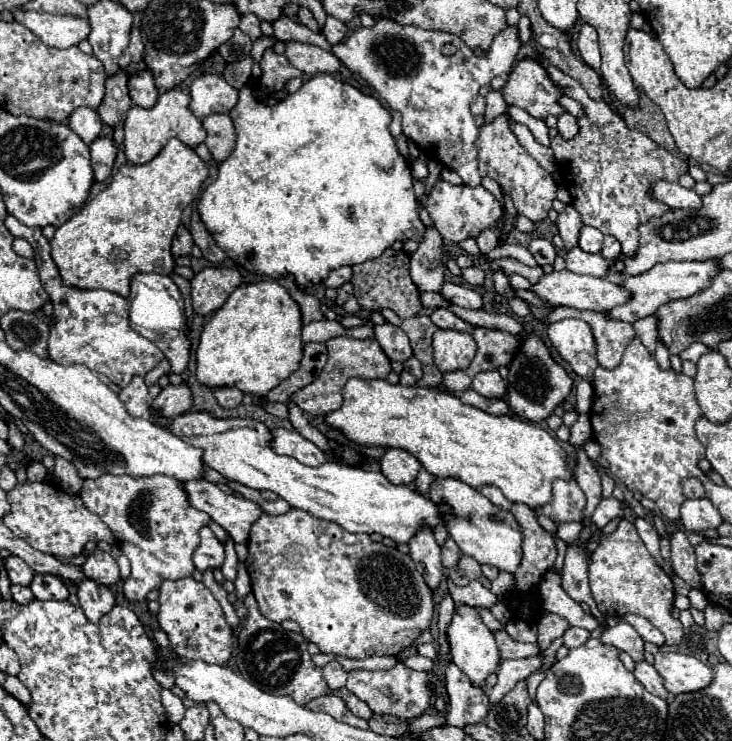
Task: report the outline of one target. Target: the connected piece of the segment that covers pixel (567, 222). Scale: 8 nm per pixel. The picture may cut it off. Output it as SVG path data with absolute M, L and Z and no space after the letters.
M566 205L566 209L558 215L558 233L566 245L566 249L572 249L578 245L578 233L582 229L582 219L578 211L572 205Z

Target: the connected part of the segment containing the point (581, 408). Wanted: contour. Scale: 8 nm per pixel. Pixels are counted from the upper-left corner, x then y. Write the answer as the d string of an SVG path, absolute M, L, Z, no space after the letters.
M582 379L576 385L576 411L588 413L592 409L592 399L594 399L594 387L588 379Z

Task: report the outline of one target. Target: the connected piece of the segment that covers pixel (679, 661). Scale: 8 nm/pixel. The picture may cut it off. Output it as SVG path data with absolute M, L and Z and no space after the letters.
M658 651L654 655L654 667L664 681L664 687L672 695L700 691L714 677L714 671L702 661L676 651Z

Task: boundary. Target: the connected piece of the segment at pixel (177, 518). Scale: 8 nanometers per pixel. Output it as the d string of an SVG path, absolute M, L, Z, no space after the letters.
M104 473L98 479L86 479L80 491L84 505L96 513L114 533L120 549L130 559L132 573L124 581L124 595L130 601L142 601L166 579L182 579L194 573L192 553L198 547L198 529L210 523L210 515L194 509L186 497L184 483L166 477L130 477Z

